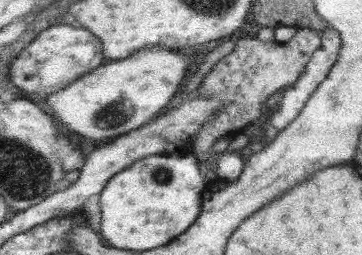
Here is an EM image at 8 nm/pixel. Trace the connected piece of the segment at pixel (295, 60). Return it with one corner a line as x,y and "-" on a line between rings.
299,29
287,42
259,41
255,38
241,38
234,42
233,50
222,56
202,77
196,88
198,97
215,99
220,106
210,116
192,139
191,153
199,160
207,159
210,146
219,136
238,133
247,125
258,124
261,117
261,104
277,90
292,85
303,72
312,52
319,46
320,30

